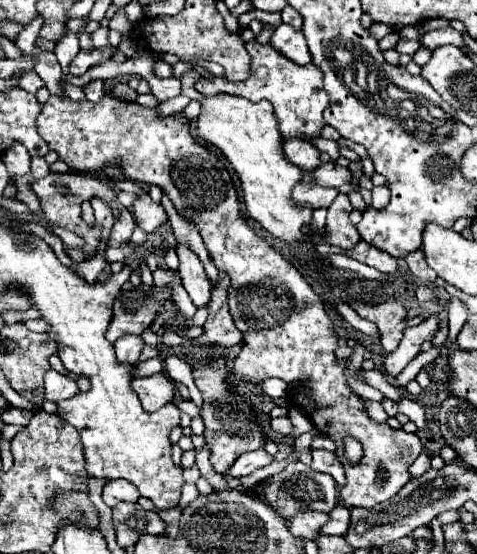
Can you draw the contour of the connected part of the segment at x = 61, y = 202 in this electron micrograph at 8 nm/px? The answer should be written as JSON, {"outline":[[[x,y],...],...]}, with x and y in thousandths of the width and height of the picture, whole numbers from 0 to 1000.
{"outline":[[[107,310],[103,318],[73,325],[65,343],[78,350],[86,375],[99,390],[103,401],[111,401],[115,408],[140,412],[157,422],[166,422],[170,430],[178,430],[178,455],[182,466],[191,466],[208,444],[208,422],[212,422],[212,408],[199,404],[199,412],[187,412],[174,394],[170,394],[170,365],[174,361],[191,361],[195,354],[208,354],[212,361],[220,361],[224,368],[233,368],[241,361],[241,343],[237,336],[220,325],[220,321],[191,321],[191,318],[170,318],[170,314],[124,314],[124,310]]]}

